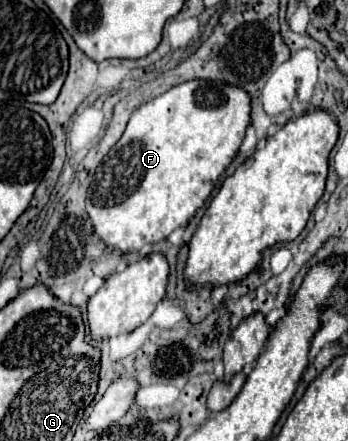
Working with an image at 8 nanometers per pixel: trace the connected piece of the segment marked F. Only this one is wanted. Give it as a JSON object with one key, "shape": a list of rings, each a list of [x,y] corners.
{"shape":[[[208,79],[180,83],[140,105],[88,189],[86,209],[100,239],[128,253],[186,225],[236,157],[250,125],[250,109],[250,95],[242,87]]]}

